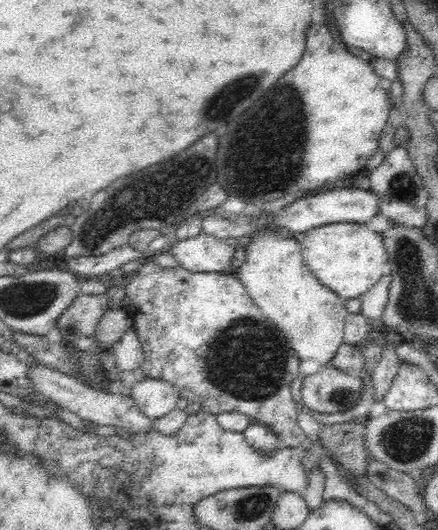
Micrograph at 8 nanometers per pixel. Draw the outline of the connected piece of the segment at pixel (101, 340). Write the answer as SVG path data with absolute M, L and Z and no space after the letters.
M109 307L95 330L93 338L95 345L100 349L111 349L126 331L132 329L134 319L131 313L124 311L121 307Z

